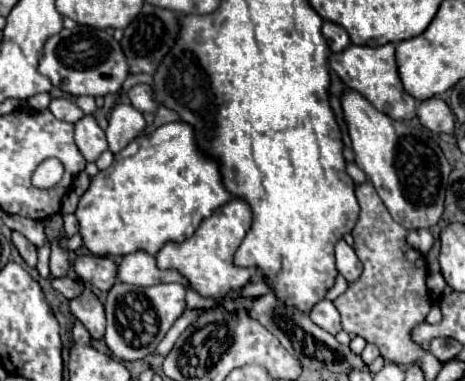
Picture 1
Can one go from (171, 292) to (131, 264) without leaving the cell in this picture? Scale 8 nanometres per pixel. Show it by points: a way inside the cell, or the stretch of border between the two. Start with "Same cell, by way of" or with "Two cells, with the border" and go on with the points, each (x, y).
Two cells, with the border (117, 281), (139, 285), (140, 287), (151, 287), (158, 283), (174, 282), (180, 283), (180, 285), (187, 289)

